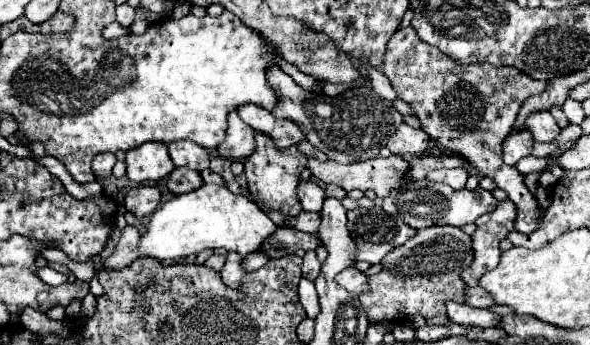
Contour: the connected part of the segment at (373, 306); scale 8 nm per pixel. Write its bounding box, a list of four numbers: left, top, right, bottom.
[359,227,473,325]

